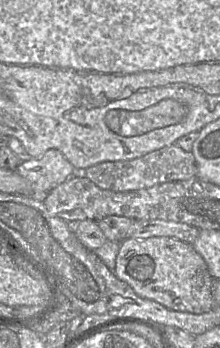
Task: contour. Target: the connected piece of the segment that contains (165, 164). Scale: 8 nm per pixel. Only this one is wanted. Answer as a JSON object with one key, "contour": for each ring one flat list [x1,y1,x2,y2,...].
{"contour":[[177,144,152,151,142,157,124,160,101,162,85,170,85,177,101,189,115,192,136,191,150,188,156,184,185,181,197,176,197,164,191,151,184,151]]}

